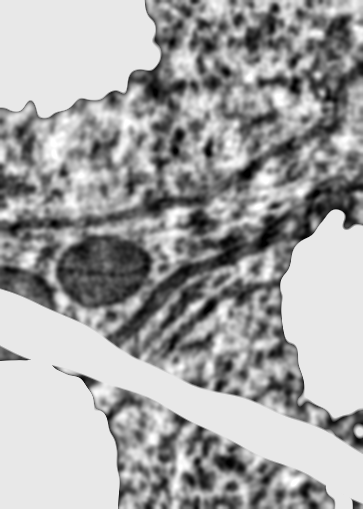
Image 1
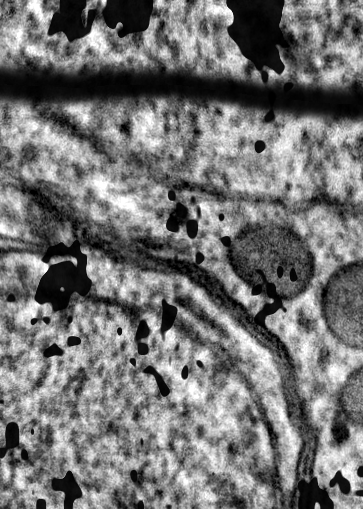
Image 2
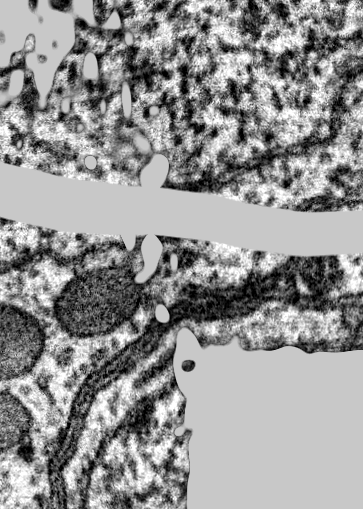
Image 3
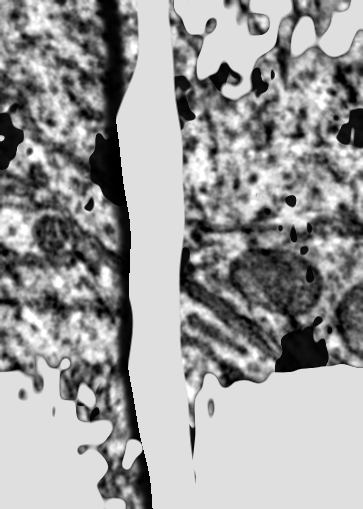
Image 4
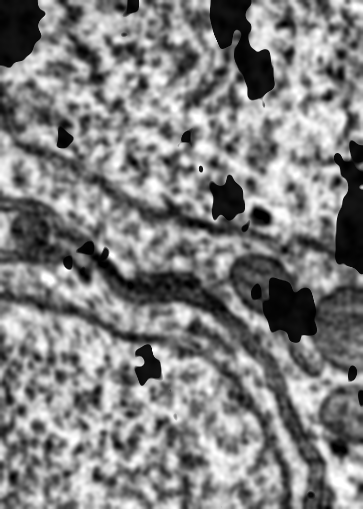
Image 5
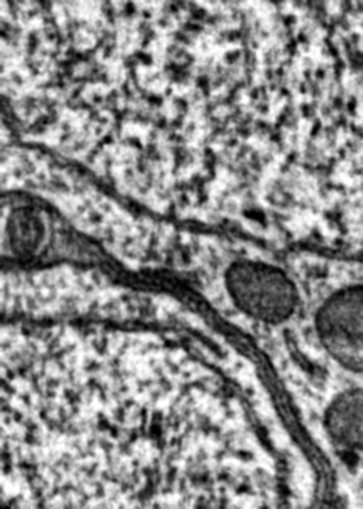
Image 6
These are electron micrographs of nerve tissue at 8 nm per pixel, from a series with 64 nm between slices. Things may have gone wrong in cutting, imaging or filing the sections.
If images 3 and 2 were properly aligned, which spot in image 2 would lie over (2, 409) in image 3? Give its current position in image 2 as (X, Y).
(362, 384)

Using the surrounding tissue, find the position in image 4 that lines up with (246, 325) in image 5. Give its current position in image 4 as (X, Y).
(256, 324)

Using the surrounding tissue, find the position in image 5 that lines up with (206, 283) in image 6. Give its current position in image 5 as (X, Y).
(215, 280)

